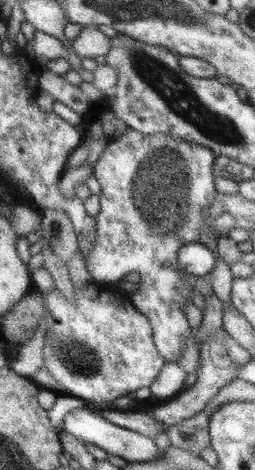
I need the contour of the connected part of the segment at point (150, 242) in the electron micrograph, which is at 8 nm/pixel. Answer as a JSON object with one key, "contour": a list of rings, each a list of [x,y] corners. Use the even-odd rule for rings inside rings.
{"contour":[[[128,128],[128,131],[124,133],[124,135],[112,139],[108,146],[106,146],[106,150],[102,152],[102,156],[98,158],[98,162],[96,162],[96,166],[94,166],[93,175],[98,179],[98,183],[100,183],[101,194],[100,194],[100,205],[101,210],[99,214],[95,216],[97,237],[94,248],[88,251],[88,257],[86,257],[86,269],[89,274],[92,275],[92,279],[94,281],[101,281],[106,283],[115,283],[119,280],[123,280],[126,274],[130,272],[136,272],[140,275],[139,280],[139,288],[138,290],[131,293],[131,303],[134,305],[134,308],[141,312],[151,324],[153,328],[153,339],[156,350],[158,354],[164,358],[165,362],[178,362],[181,354],[183,353],[183,348],[187,345],[187,340],[189,339],[189,334],[192,332],[192,327],[188,323],[186,319],[186,314],[184,313],[184,306],[186,302],[193,302],[193,294],[195,294],[196,288],[192,285],[192,282],[186,278],[186,272],[178,266],[178,251],[186,244],[190,244],[191,242],[198,242],[200,244],[204,244],[206,248],[209,248],[212,253],[214,253],[214,257],[216,259],[220,258],[217,249],[217,233],[215,232],[215,236],[212,232],[208,230],[208,225],[204,221],[206,218],[206,211],[208,207],[214,202],[214,198],[216,196],[217,190],[214,184],[214,166],[216,162],[216,155],[210,151],[210,149],[206,147],[202,147],[200,145],[192,144],[192,142],[186,142],[180,138],[173,138],[170,135],[158,133],[158,134],[143,134],[142,132],[132,130]]]}

